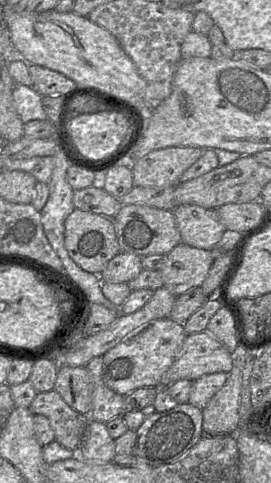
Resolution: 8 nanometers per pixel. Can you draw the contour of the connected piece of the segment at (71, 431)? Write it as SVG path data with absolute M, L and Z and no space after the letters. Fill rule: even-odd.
M54 389L37 393L28 408L34 415L41 414L49 419L58 443L78 451L89 423L88 415L70 407Z

